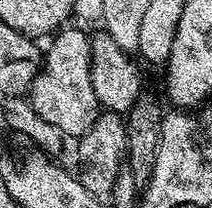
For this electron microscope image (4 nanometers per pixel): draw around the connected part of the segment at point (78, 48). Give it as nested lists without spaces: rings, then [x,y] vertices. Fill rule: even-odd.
[[[63,28],[50,39],[51,47],[42,55],[39,74],[29,91],[32,110],[60,130],[64,136],[78,140],[97,120],[101,107],[91,79],[91,40],[88,31]]]

